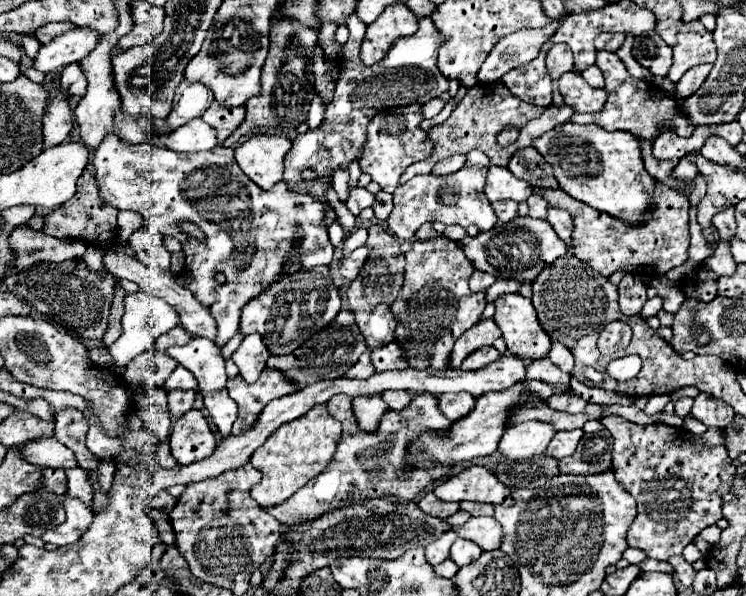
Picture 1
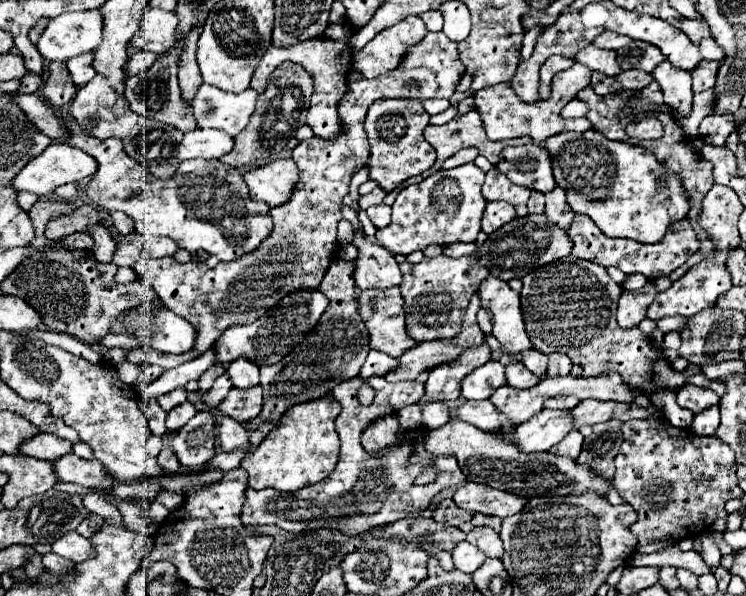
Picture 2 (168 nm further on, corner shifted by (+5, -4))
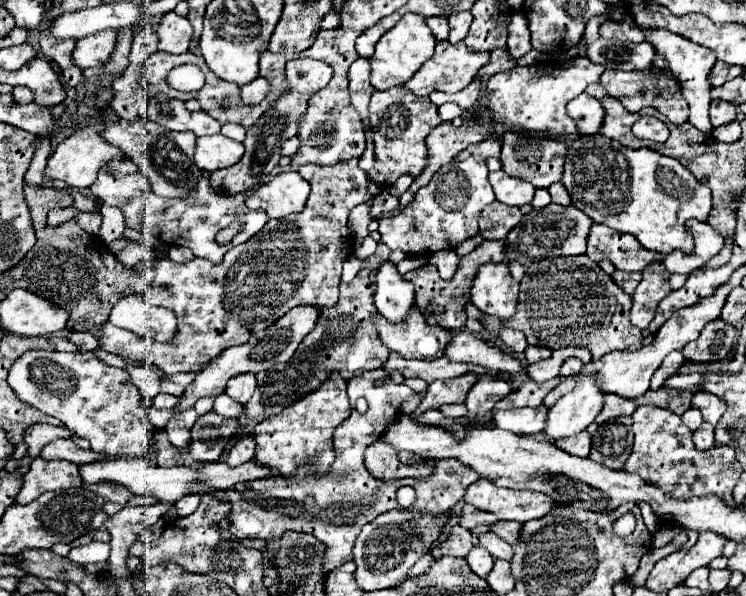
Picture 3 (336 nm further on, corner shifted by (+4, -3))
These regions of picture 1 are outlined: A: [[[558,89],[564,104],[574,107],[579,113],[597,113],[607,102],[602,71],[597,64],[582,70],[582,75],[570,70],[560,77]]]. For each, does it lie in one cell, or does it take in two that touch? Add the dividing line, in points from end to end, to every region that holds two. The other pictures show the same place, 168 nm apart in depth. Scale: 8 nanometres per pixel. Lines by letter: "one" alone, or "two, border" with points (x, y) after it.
A: two, border (582, 75), (582, 78), (590, 86), (603, 88)

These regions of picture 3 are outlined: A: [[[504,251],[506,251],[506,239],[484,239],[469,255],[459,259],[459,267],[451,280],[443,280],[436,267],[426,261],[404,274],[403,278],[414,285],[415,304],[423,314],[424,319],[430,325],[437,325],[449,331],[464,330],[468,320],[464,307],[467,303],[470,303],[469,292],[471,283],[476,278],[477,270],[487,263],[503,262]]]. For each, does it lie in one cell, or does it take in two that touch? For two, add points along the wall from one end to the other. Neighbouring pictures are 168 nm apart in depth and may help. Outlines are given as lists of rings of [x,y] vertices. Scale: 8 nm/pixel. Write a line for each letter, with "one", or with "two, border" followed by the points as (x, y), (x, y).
A: one

